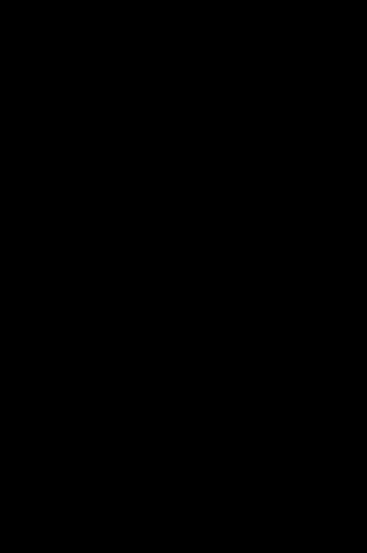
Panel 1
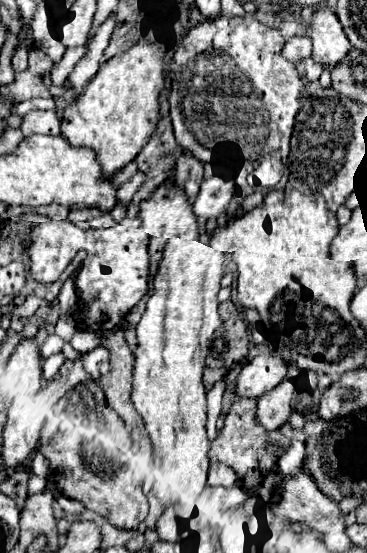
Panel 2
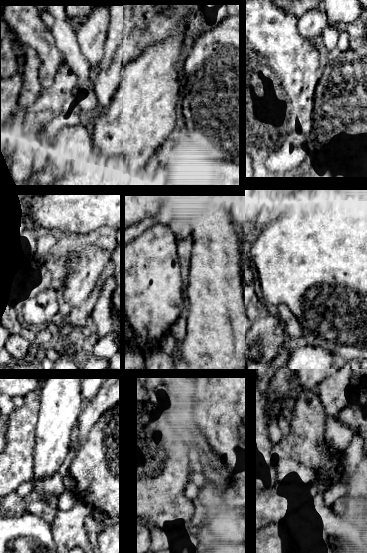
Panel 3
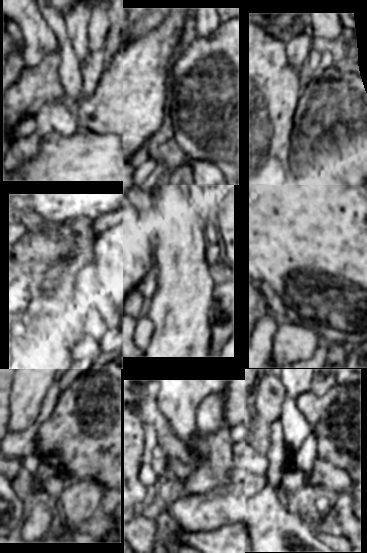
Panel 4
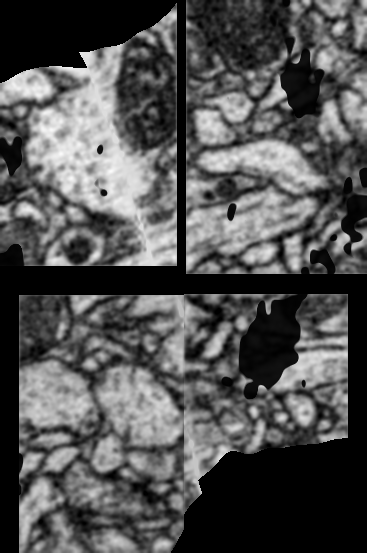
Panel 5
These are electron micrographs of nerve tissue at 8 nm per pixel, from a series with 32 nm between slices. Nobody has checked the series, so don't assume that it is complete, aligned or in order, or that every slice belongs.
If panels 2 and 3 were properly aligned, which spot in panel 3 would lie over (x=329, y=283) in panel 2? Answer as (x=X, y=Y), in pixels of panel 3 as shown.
(x=365, y=269)

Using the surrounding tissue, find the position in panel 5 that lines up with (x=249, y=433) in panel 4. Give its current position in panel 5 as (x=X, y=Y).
(x=308, y=125)

